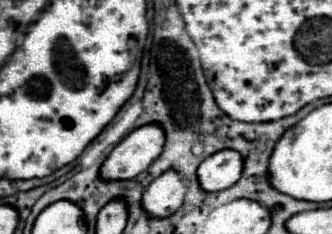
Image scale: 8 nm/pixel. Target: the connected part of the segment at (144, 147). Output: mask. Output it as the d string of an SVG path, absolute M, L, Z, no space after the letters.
M143 125L131 131L101 165L101 179L105 181L123 181L135 179L143 173L163 151L165 133L159 125Z

